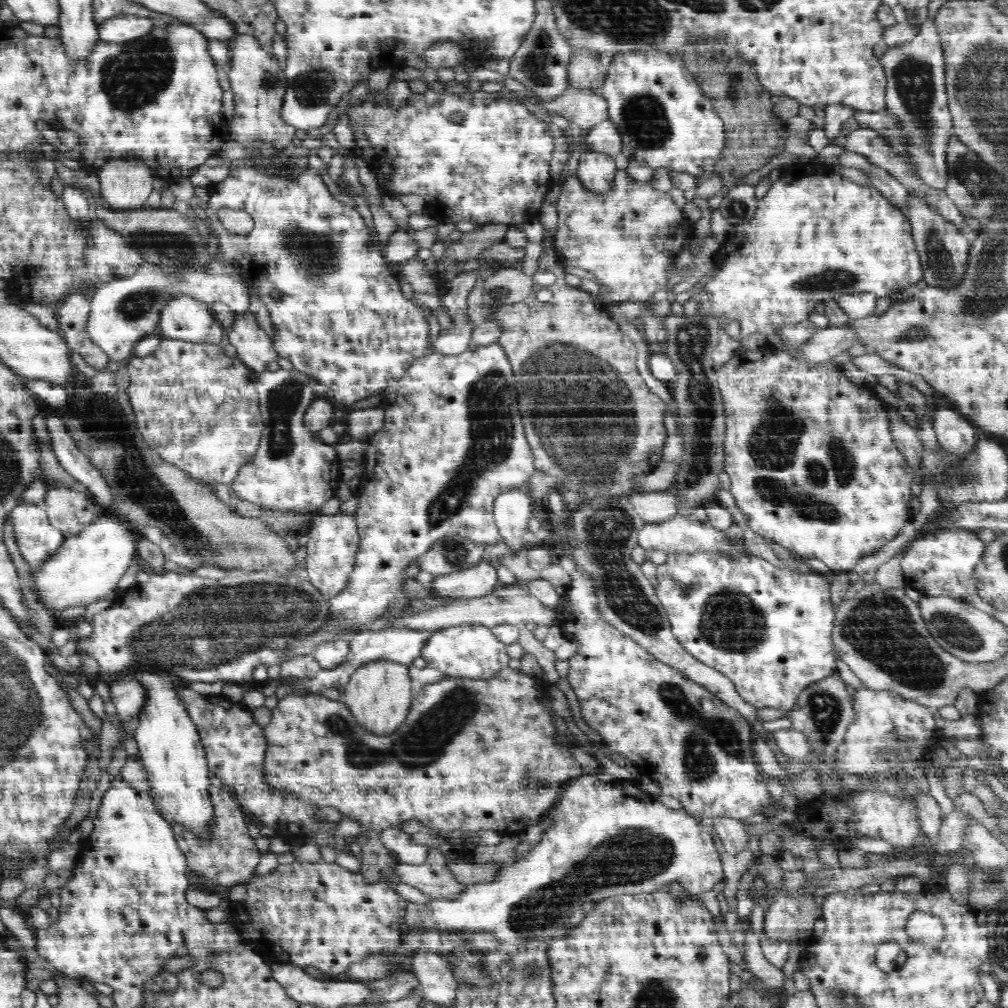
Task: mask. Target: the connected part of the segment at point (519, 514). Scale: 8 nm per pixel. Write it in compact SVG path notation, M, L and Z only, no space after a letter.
M526 486L518 490L508 490L496 497L493 504L493 517L499 534L510 553L520 553L529 547L523 535L529 530L532 517L532 500Z

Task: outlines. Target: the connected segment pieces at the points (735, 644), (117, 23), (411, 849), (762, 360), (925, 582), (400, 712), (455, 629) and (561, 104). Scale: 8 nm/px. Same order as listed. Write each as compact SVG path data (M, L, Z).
M707 551L668 553L668 559L664 564L657 566L656 573L658 584L655 594L660 600L662 607L669 614L669 623L670 627L672 627L674 637L678 639L680 645L684 646L684 649L692 654L692 657L696 658L698 662L702 662L704 665L718 670L721 674L724 674L730 679L732 683L734 683L740 697L757 709L777 708L785 711L792 710L792 707L796 706L798 694L800 694L806 686L810 686L814 684L814 682L820 682L820 680L824 678L829 678L837 672L836 660L832 650L832 628L834 628L832 622L834 622L836 608L830 599L830 595L832 595L832 580L828 576L818 574L814 571L802 574L802 572L786 568L778 569L776 566L772 566L770 562L751 555L736 558L732 555Z
M134 15L115 16L98 26L98 36L104 43L134 43L155 30L151 18Z
M388 827L380 833L382 845L395 853L399 863L419 865L426 862L430 846L415 844L410 834L400 827Z
M807 318L798 324L784 324L778 332L778 336L783 340L782 348L775 348L767 343L756 349L748 350L739 345L739 335L731 328L726 328L727 333L723 335L728 340L734 338L737 343L731 359L716 370L719 389L722 390L724 398L726 436L724 436L724 464L723 470L729 475L731 480L730 494L734 496L735 502L740 510L747 516L748 527L755 534L764 537L770 542L778 543L785 549L792 552L796 557L804 556L820 559L829 569L830 573L850 572L862 557L870 555L882 549L890 540L894 540L903 530L904 526L911 521L913 512L910 510L910 500L912 500L912 482L914 482L913 468L908 466L904 455L896 447L892 433L890 433L890 423L888 423L888 410L892 404L884 403L875 395L875 390L868 386L857 385L850 381L840 365L834 365L832 359L823 363L806 363L794 357L794 352L806 344L817 328Z
M940 530L932 534L921 534L900 558L900 567L906 587L916 589L922 596L946 596L962 600L968 595L978 594L975 569L984 558L986 544L970 530Z
M388 660L368 662L360 666L348 684L343 688L342 701L348 705L356 722L364 729L378 736L392 734L406 720L411 710L412 681L408 665Z
M458 625L436 630L426 640L421 657L427 666L438 668L447 677L470 678L471 680L489 680L500 670L509 667L511 659L506 653L506 645L500 642L490 628L484 625Z
M567 89L554 100L536 98L534 104L544 109L548 114L562 115L569 123L578 125L582 130L582 136L586 136L596 124L608 119L606 99L600 93L591 92L591 90Z

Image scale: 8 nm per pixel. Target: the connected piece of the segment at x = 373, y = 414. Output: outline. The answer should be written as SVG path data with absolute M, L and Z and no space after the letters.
M382 406L350 410L345 425L351 440L368 442L369 438L383 427L384 409Z

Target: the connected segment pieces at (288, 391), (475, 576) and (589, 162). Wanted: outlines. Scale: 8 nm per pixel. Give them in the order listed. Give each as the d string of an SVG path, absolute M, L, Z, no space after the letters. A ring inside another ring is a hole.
M278 369L258 374L255 387L259 396L259 407L265 429L252 460L237 472L232 489L242 500L262 505L266 510L296 511L316 513L322 504L334 498L340 486L340 459L333 445L322 442L315 433L304 424L304 415L309 404L316 399L314 385L316 381L299 370Z
M486 559L453 574L436 577L428 585L432 595L448 601L468 601L491 594L500 584L497 570Z
M583 144L583 152L577 168L577 178L582 182L587 192L594 192L595 194L606 194L606 192L610 192L612 190L614 176L616 176L615 172L616 165L614 158L606 155L606 153L598 153L590 151L590 149L585 149L585 144Z

